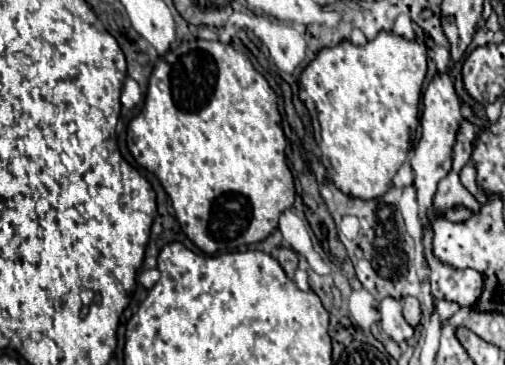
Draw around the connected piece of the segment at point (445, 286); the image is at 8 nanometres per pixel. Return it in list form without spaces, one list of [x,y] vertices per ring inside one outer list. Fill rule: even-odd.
[[[425,220],[423,230],[423,246],[425,246],[425,258],[429,262],[431,272],[431,292],[435,298],[453,300],[459,306],[473,306],[479,298],[479,292],[483,290],[483,278],[479,272],[467,268],[467,270],[455,270],[447,266],[437,266],[437,260],[431,252],[431,222]]]

